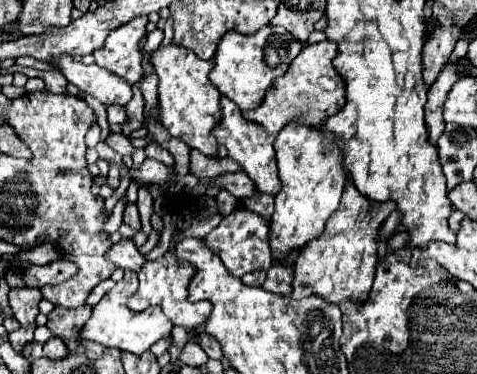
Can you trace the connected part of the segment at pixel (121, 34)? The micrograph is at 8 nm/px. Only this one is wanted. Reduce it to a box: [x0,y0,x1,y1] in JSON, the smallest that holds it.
[93,17,147,85]

